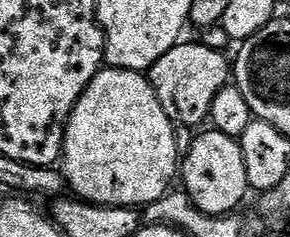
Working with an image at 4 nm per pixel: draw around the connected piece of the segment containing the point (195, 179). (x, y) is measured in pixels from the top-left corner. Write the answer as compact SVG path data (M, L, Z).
M207 130L199 131L192 142L192 150L180 164L180 184L190 195L192 202L209 216L231 215L242 204L250 188L248 174L244 170L242 145L235 137Z

